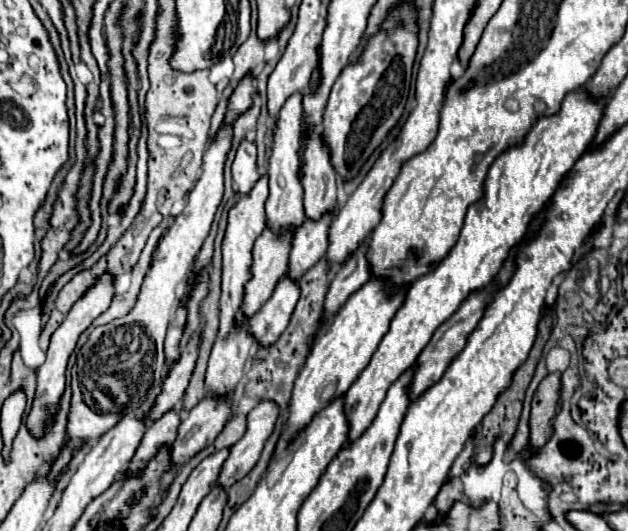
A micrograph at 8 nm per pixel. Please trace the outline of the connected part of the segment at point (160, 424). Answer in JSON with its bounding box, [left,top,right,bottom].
[129,408,181,474]

